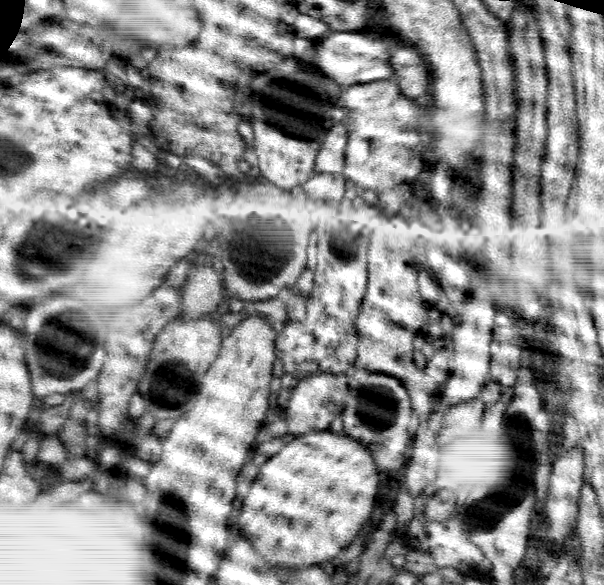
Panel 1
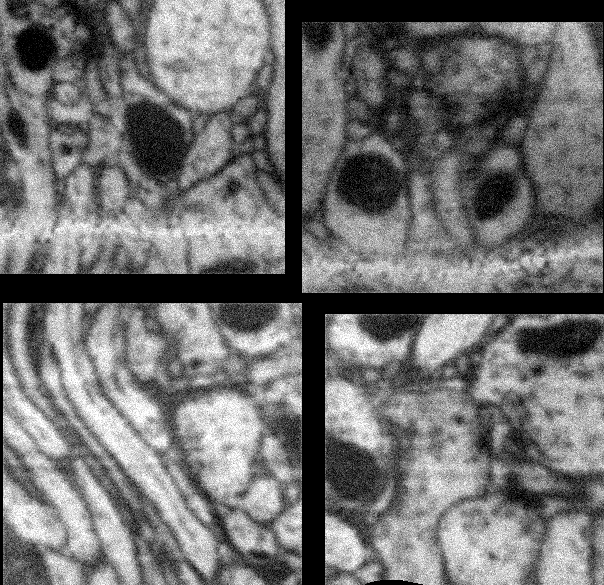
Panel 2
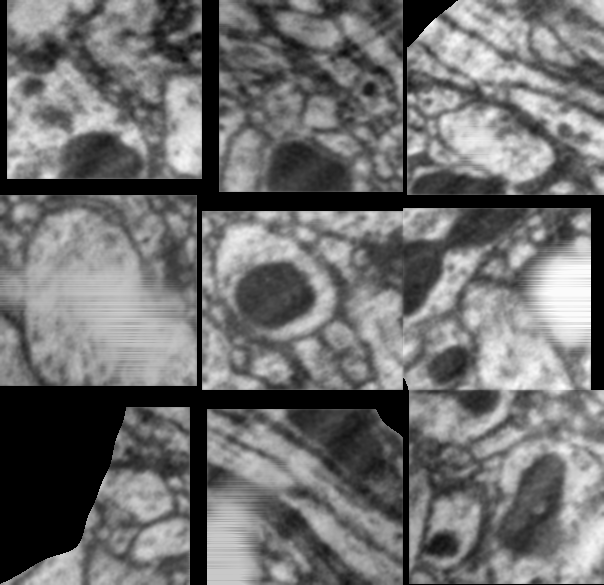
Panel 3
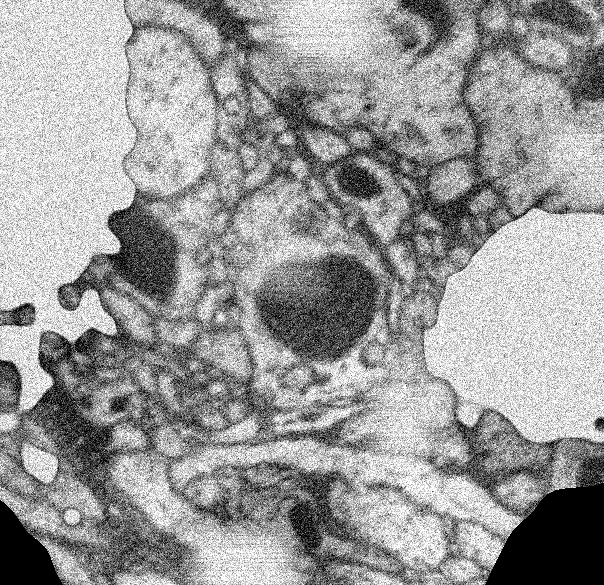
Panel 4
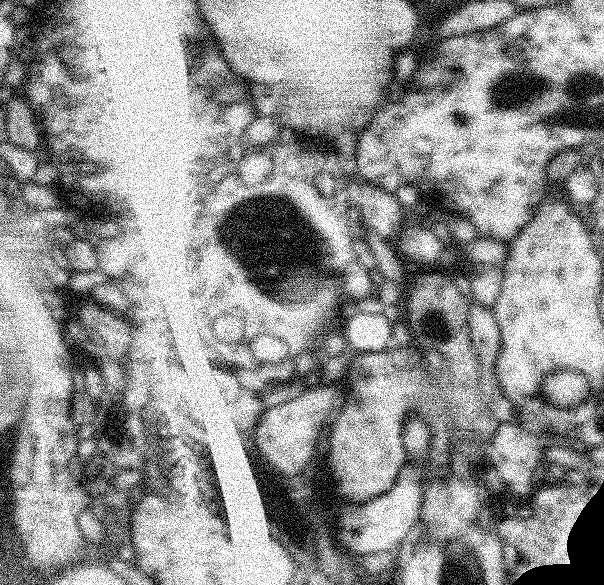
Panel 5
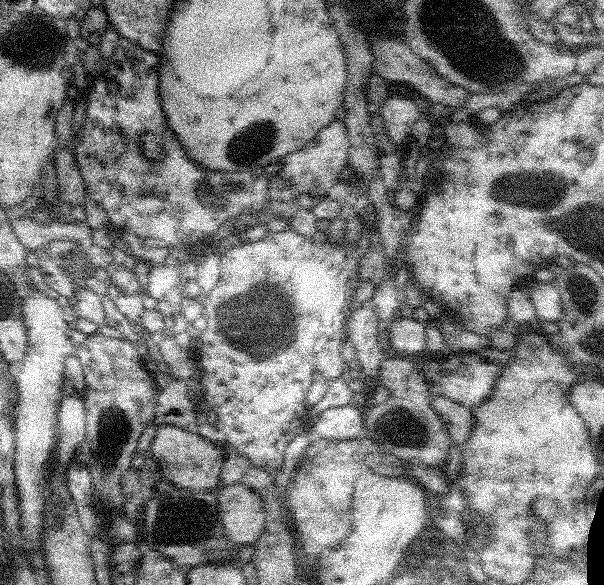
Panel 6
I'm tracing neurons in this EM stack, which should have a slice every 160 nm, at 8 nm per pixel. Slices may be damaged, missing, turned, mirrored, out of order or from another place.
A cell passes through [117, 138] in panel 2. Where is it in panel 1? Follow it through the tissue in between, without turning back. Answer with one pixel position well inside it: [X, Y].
[465, 421]

